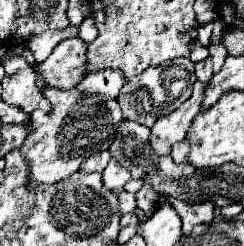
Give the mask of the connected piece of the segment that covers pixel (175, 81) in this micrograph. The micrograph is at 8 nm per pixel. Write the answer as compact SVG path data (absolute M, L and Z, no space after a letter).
M175 59L171 67L149 67L141 75L133 77L131 81L125 83L125 89L121 89L121 95L117 97L123 117L129 121L137 121L145 127L153 127L153 123L163 117L173 113L185 99L191 97L195 83L195 71L193 71L193 61L191 59Z

